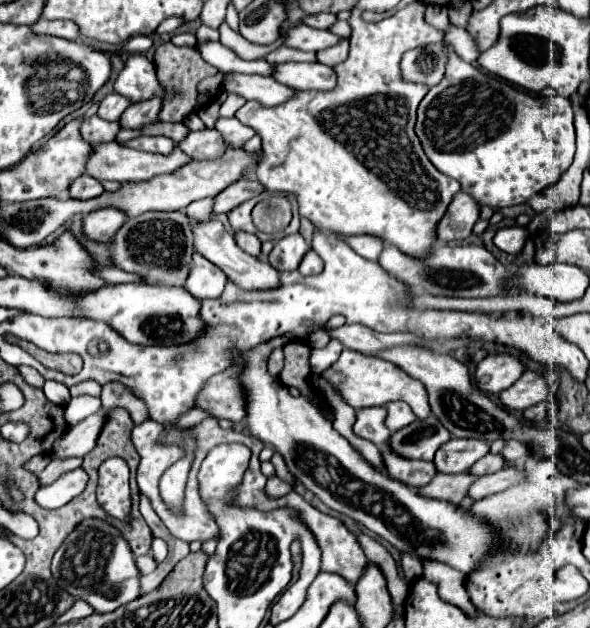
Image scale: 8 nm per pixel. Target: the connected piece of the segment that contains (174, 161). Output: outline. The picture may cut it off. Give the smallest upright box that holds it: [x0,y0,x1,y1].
[86,142,190,182]

